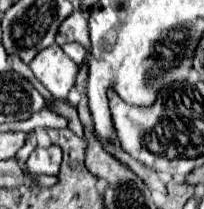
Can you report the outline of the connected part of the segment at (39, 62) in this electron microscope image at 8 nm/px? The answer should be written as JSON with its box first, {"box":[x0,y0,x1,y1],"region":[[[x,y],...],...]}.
{"box":[30,45,78,99],"region":[[[52,45],[52,47],[46,47],[44,51],[40,51],[32,59],[30,69],[32,69],[34,77],[56,99],[66,99],[66,95],[78,75],[78,65],[72,59],[68,59],[58,45]]]}

